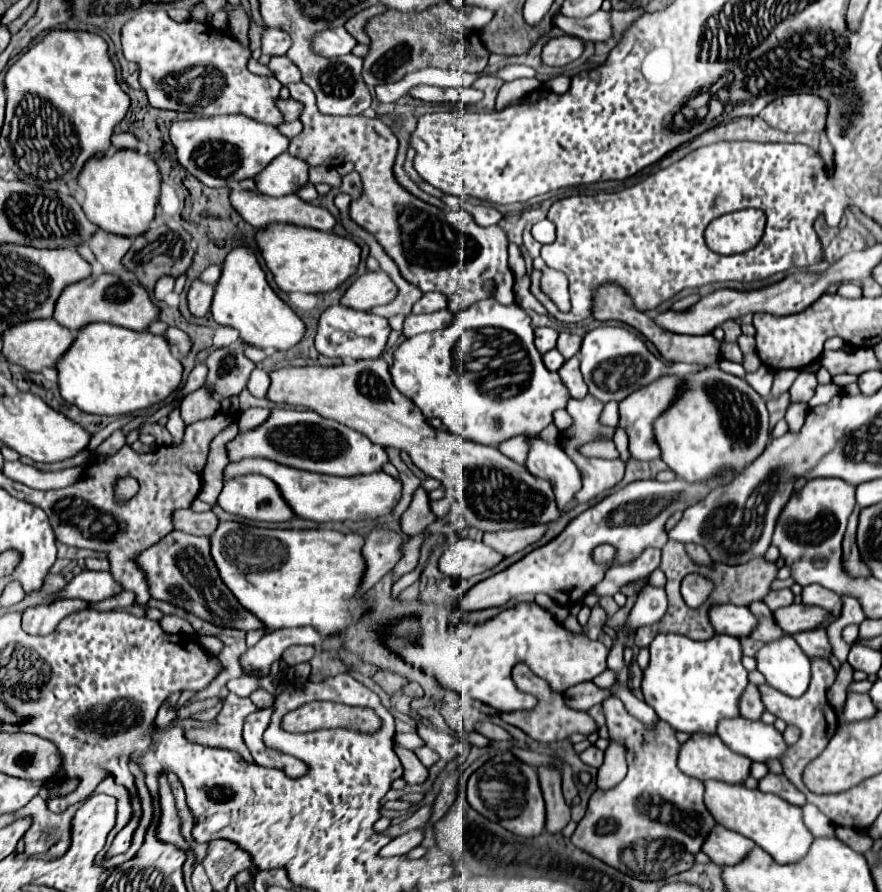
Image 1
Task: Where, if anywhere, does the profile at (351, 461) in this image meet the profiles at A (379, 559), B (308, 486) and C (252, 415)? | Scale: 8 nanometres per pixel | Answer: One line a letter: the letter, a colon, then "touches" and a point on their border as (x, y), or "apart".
A: apart
B: touches (304, 470)
C: touches (259, 424)

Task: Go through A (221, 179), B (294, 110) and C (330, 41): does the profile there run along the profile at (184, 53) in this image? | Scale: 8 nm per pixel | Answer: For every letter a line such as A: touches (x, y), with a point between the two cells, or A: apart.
A: touches (263, 123)
B: touches (278, 109)
C: apart

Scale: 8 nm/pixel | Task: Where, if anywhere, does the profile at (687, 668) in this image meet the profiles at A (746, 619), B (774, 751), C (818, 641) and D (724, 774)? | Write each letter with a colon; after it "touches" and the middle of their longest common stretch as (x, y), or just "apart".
A: touches (728, 634)
B: touches (725, 718)
C: apart
D: touches (703, 733)

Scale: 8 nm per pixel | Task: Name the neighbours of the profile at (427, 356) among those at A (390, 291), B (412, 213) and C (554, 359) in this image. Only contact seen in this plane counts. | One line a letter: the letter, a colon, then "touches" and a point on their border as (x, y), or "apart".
A: apart
B: touches (486, 298)
C: touches (546, 366)

